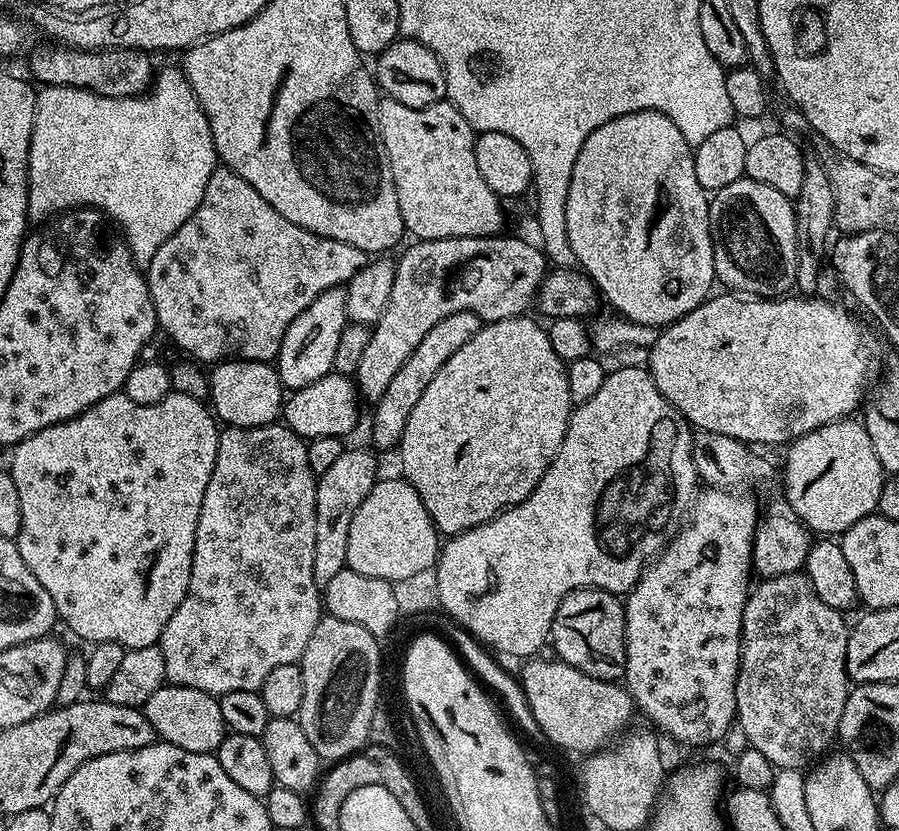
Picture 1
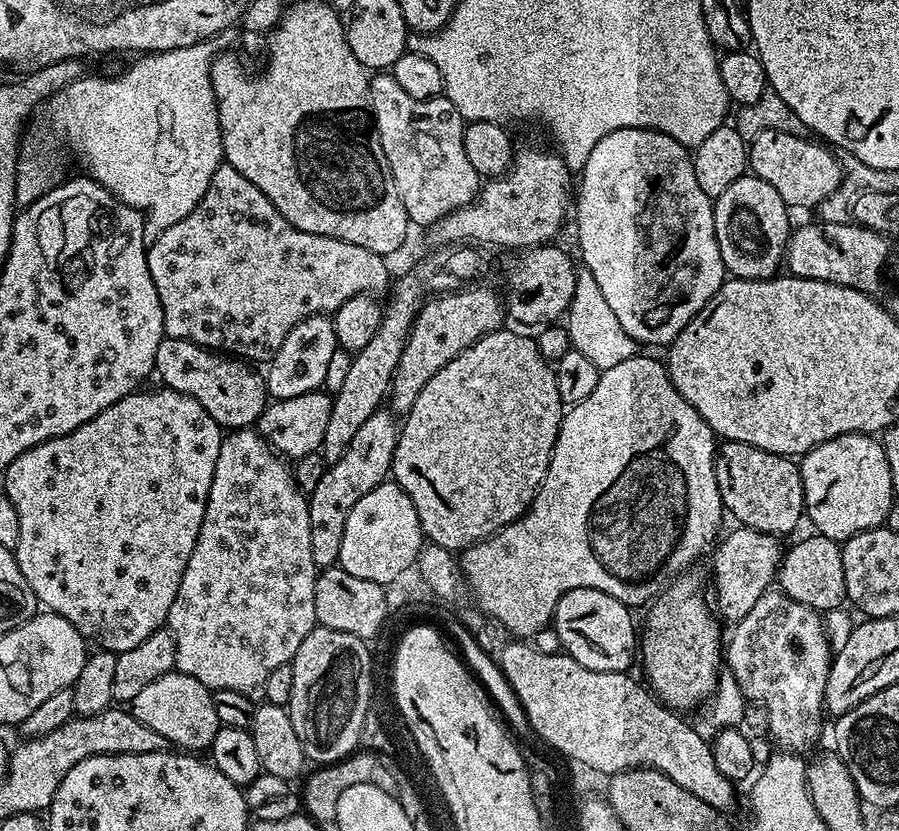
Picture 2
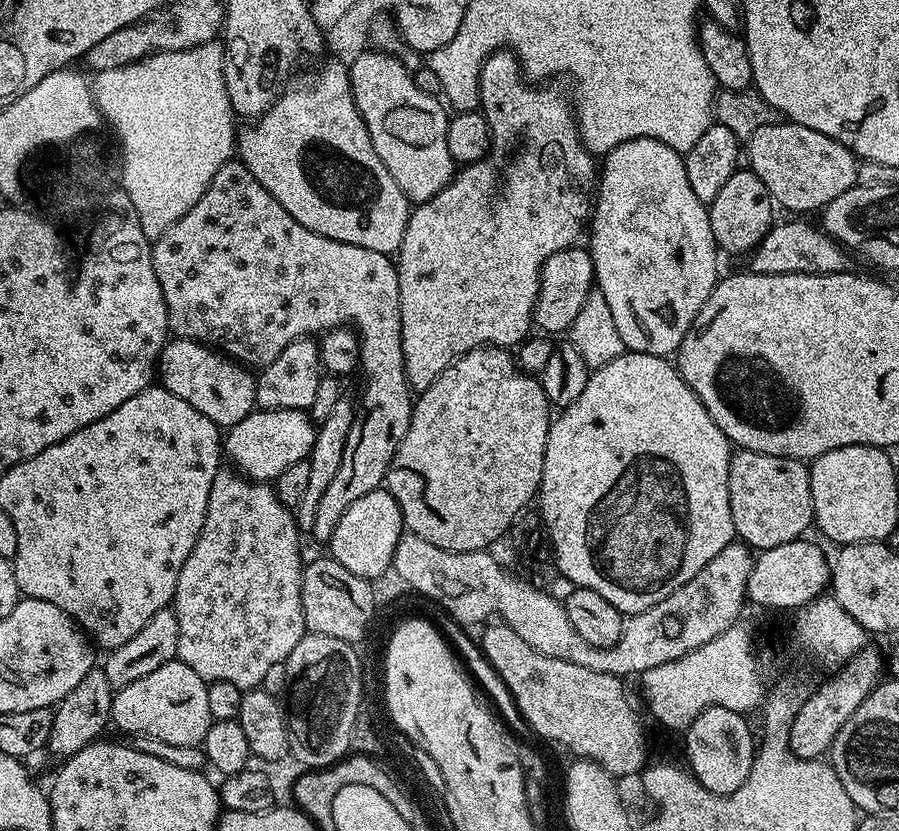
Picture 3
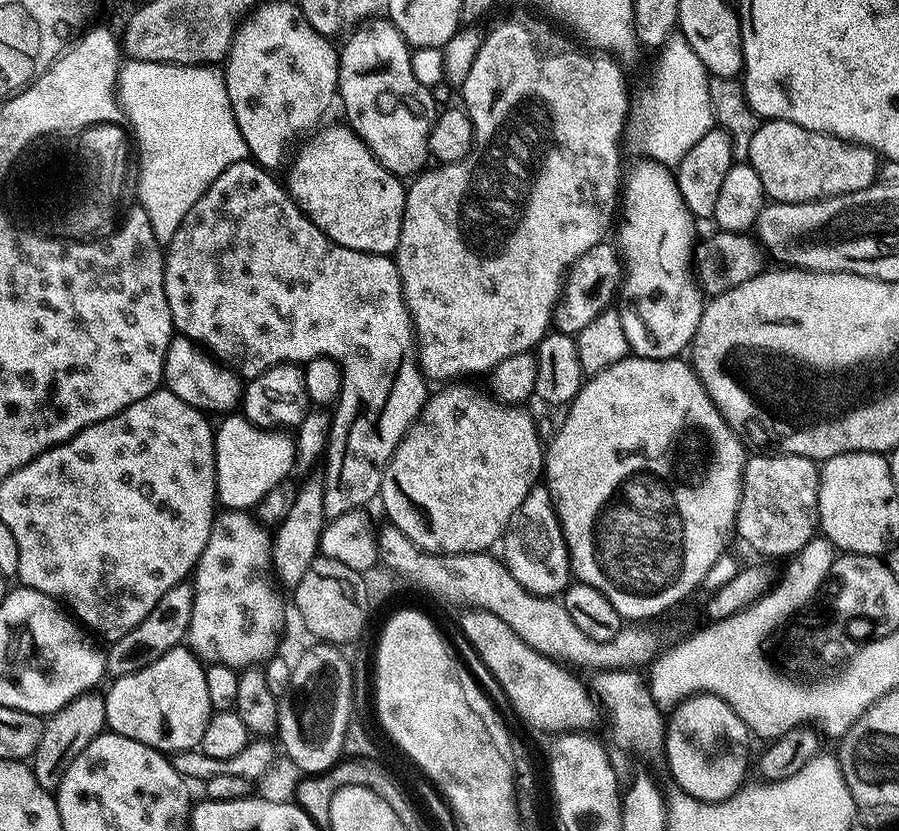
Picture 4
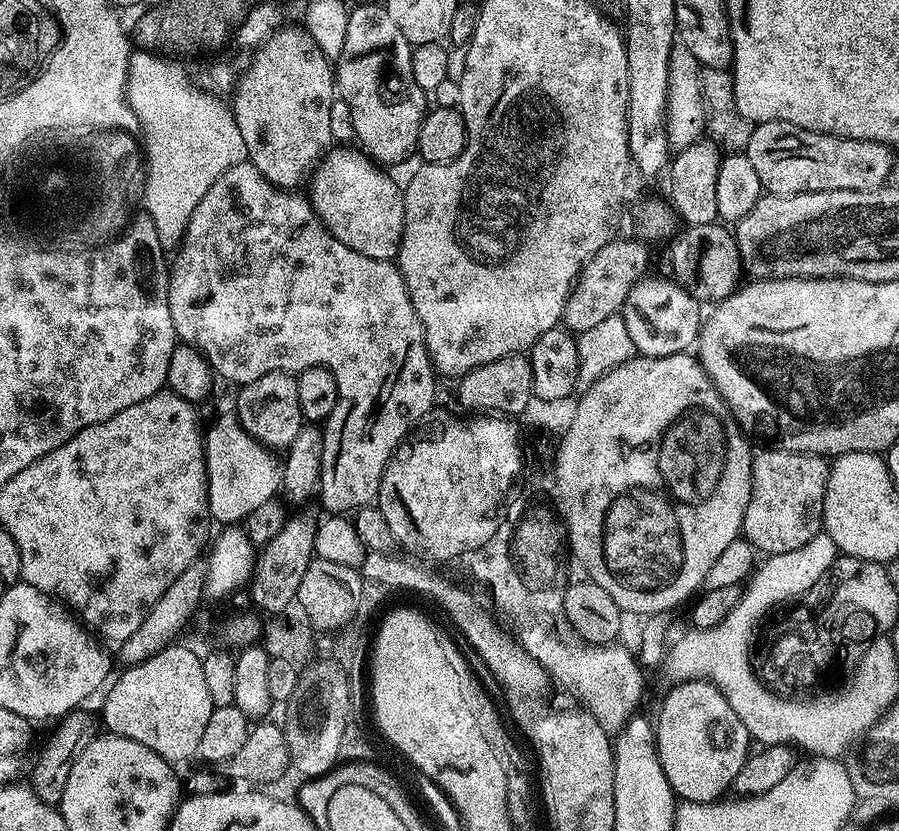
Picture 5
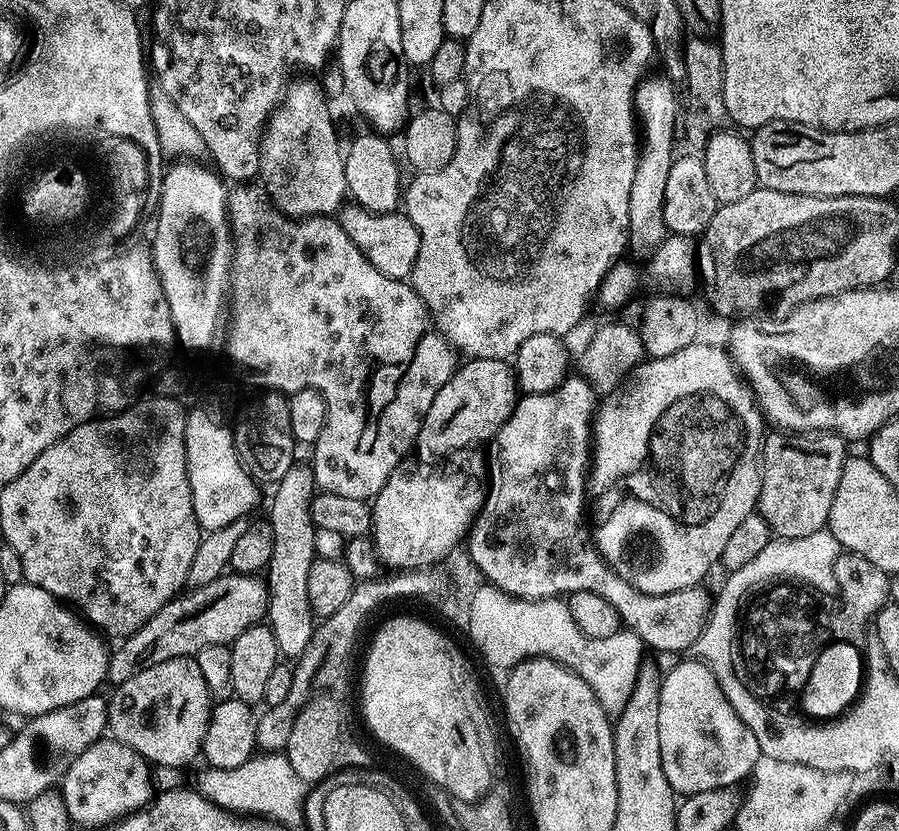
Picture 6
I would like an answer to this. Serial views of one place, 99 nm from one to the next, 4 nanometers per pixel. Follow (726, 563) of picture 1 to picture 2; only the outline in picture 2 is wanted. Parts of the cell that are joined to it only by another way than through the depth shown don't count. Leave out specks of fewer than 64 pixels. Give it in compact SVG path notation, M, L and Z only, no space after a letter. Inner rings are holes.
M696 570L680 573L655 600L647 605L646 611L648 611L648 617L645 618L644 624L642 620L638 656L641 661L644 659L645 677L643 676L643 679L646 681L647 687L651 689L661 704L667 704L673 710L696 707L699 709L715 693L722 675L721 621L714 615L709 597L708 600L704 597L703 578L696 573Z

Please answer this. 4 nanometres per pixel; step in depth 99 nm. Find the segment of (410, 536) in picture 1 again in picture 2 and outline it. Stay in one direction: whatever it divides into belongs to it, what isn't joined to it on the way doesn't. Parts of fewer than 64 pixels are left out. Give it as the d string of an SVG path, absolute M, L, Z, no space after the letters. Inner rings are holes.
M385 482L374 486L370 494L362 494L354 510L350 510L346 517L338 567L346 570L346 574L354 574L354 578L388 585L402 570L417 563L425 544L422 522L418 522L418 510L414 510L410 494L395 482Z

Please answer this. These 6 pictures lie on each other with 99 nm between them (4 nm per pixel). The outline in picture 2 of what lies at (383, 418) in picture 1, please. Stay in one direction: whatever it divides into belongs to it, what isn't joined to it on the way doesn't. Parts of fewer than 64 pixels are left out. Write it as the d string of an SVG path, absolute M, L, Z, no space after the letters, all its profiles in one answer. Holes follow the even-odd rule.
M465 286L455 292L436 294L421 303L402 350L402 358L398 358L398 366L392 375L390 408L393 413L407 414L418 394L422 394L422 386L426 386L426 382L446 366L446 362L458 358L458 354L474 346L478 338L505 327L506 309L501 297L497 293L495 296L488 288L476 287Z

